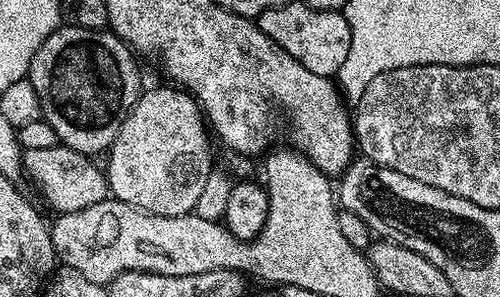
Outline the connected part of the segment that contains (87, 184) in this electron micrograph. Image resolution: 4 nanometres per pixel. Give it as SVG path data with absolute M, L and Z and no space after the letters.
M65 144L46 146L42 150L23 149L22 168L32 179L32 184L40 188L44 200L53 208L53 213L86 210L86 206L94 206L94 202L109 199L108 177L105 169L96 165L97 161L78 150L70 150Z

